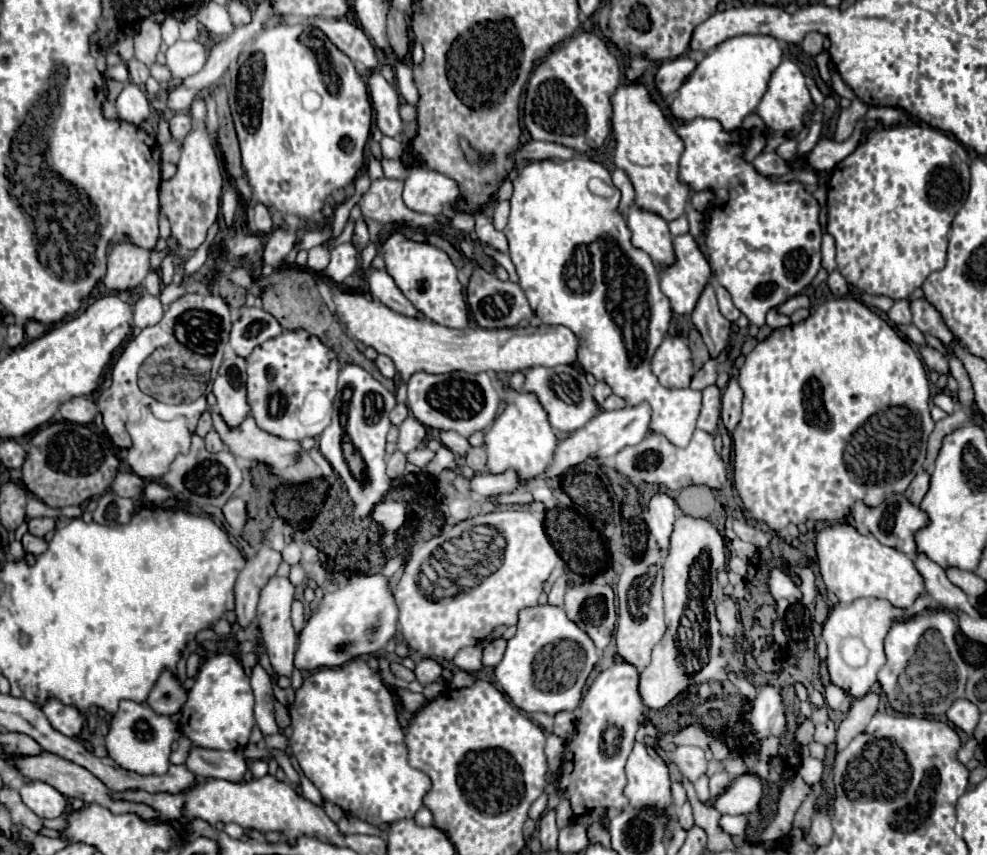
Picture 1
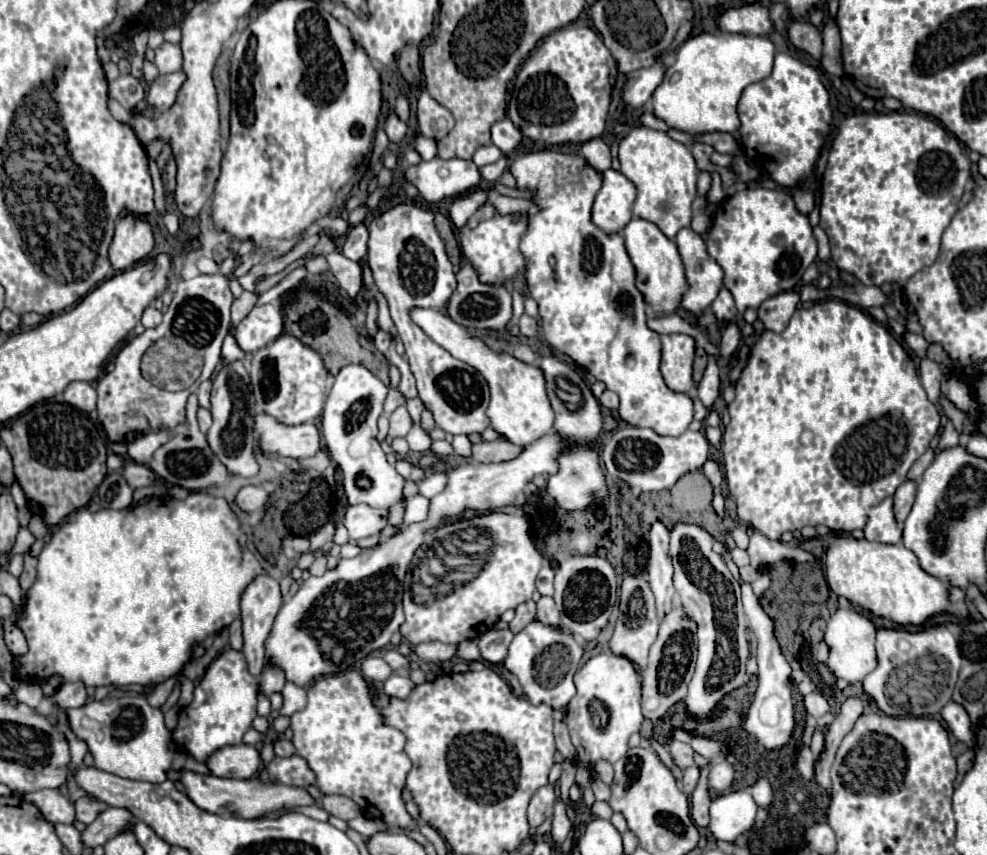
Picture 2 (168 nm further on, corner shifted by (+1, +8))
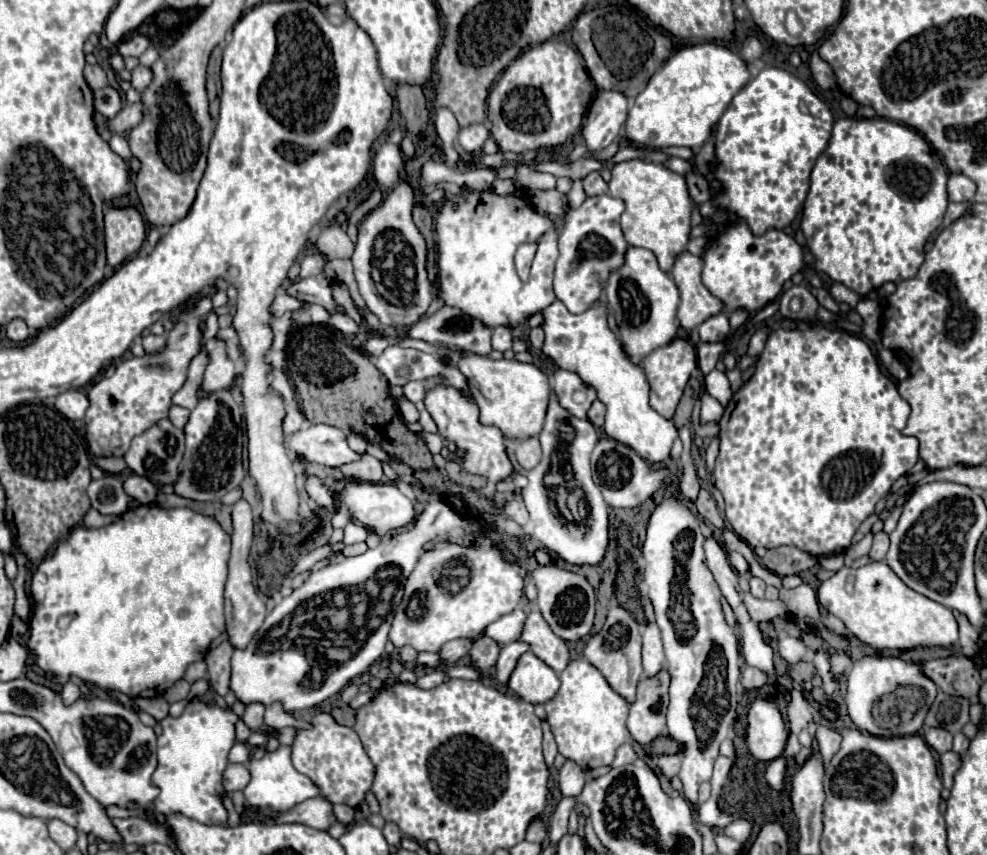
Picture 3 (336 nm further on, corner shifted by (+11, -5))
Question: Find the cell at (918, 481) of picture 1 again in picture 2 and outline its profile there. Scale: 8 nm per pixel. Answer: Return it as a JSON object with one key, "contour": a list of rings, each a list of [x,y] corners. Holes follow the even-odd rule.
{"contour":[[[903,481],[899,485],[899,489],[895,491],[895,515],[897,515],[897,521],[903,525],[903,521],[907,519],[909,511],[911,511],[911,505],[915,501],[915,493],[917,493],[917,483],[915,481]]]}

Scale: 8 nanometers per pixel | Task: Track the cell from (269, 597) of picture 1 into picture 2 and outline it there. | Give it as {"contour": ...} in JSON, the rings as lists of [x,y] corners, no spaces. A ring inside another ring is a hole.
{"contour":[[[269,663],[269,665],[265,665],[265,671],[263,671],[259,683],[261,683],[259,689],[265,695],[271,695],[275,691],[281,691],[283,685],[285,685],[285,671],[281,667]]]}

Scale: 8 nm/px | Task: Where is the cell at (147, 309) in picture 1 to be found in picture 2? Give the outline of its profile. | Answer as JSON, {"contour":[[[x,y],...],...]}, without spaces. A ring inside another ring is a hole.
{"contour":[[[149,305],[141,315],[141,323],[143,323],[143,327],[157,327],[161,323],[161,311],[157,307]]]}

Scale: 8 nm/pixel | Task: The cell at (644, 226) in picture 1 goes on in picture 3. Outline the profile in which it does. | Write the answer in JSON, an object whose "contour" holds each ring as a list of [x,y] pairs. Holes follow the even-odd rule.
{"contour":[[[629,248],[623,268],[609,276],[605,300],[619,326],[617,338],[621,340],[623,350],[633,364],[641,364],[641,360],[649,352],[669,344],[675,338],[675,312],[679,306],[679,290],[675,282],[657,266],[653,252],[645,248]]]}

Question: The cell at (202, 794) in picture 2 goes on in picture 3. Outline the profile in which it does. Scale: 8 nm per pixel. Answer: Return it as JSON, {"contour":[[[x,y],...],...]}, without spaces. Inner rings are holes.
{"contour":[[[311,798],[311,800],[297,804],[287,814],[269,820],[269,824],[273,824],[273,822],[275,824],[277,822],[301,822],[301,824],[307,824],[315,830],[327,830],[335,822],[333,804],[325,798]]]}

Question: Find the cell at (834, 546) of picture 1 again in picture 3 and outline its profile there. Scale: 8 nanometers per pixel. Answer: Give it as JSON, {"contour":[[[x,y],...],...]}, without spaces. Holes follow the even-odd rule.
{"contour":[[[869,562],[857,570],[843,566],[837,574],[821,582],[819,604],[841,618],[847,630],[875,650],[911,650],[911,648],[955,648],[957,620],[949,608],[907,588],[885,562]]]}

